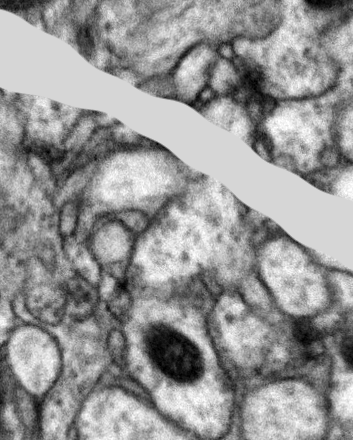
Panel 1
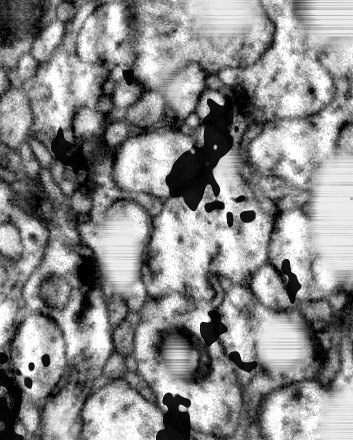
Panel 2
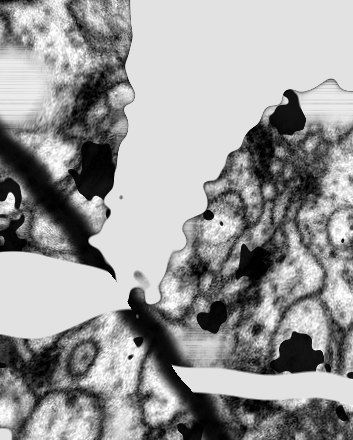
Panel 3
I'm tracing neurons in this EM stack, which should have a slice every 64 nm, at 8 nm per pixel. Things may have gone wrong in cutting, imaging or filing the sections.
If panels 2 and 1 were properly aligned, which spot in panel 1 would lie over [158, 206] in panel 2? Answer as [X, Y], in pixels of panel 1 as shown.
[143, 223]

